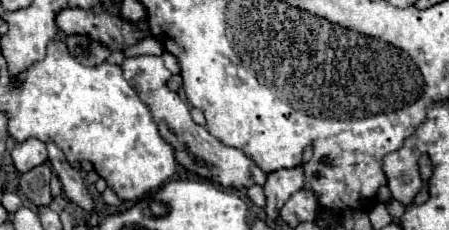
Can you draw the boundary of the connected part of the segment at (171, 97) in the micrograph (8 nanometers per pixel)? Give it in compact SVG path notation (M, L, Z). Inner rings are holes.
M134 56L134 58L126 58L122 64L124 76L126 80L136 88L136 92L140 94L142 102L148 104L148 108L152 110L154 122L158 124L158 130L162 134L164 140L168 140L174 150L176 150L176 160L178 164L182 164L186 170L208 178L224 188L248 188L252 184L266 184L266 172L248 156L244 156L240 150L236 148L228 148L224 144L220 144L214 136L210 136L210 132L198 124L194 124L188 106L176 98L176 92L168 90L166 80L172 76L162 58L160 56Z

